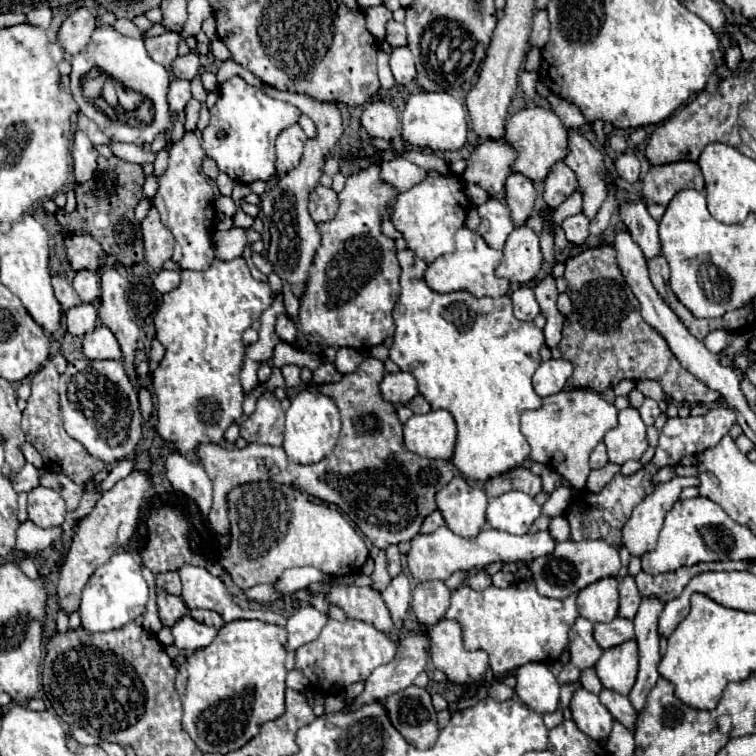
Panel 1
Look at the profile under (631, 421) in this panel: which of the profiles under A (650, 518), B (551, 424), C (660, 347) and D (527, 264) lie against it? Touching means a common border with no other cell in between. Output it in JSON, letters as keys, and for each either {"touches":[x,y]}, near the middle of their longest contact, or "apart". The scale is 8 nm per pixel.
{"A":"apart","B":{"touches":[612,427]},"C":"apart","D":"apart"}

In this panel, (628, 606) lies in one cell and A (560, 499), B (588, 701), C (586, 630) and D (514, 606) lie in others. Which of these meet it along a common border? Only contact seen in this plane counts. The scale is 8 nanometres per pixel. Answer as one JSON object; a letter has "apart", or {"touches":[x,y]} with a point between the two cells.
{"A":"apart","B":"apart","C":"apart","D":"apart"}

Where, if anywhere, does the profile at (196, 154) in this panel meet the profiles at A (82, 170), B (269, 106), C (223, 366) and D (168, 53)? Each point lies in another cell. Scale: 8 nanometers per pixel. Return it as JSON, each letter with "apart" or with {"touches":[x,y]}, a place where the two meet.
{"A":"apart","B":{"touches":[201,145]},"C":{"touches":[198,270]},"D":"apart"}

